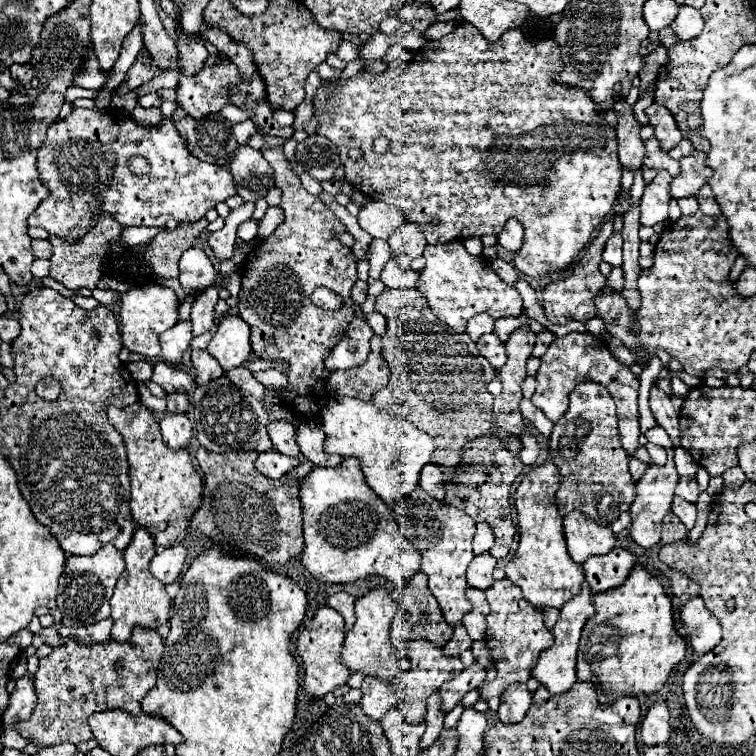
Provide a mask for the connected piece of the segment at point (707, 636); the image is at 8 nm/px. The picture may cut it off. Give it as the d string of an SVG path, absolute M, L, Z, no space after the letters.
M692 597L680 609L680 621L686 627L686 637L690 641L694 657L702 657L704 653L712 651L722 639L718 619L706 609L700 597Z

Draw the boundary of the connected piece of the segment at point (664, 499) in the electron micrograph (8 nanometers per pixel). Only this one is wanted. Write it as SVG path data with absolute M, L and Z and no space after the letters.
M668 449L668 463L664 467L652 465L646 469L642 479L636 483L636 497L630 505L630 515L632 515L632 527L630 527L630 537L642 545L642 547L652 547L660 541L660 525L666 513L670 511L670 503L674 497L674 489L678 483L678 473L674 467L674 451Z

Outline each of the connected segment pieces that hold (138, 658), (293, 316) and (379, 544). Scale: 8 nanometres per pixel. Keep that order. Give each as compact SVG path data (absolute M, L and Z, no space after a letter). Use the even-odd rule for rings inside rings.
M134 629L130 641L104 641L80 645L72 637L64 637L50 655L40 659L36 679L38 703L28 721L20 721L16 731L38 747L60 743L82 743L92 739L88 717L96 711L124 709L130 715L140 713L144 695L156 685L156 671L164 653L164 641L158 631Z
M282 147L276 149L264 149L262 151L264 159L270 163L270 167L276 173L276 187L282 189L282 211L284 211L284 221L278 225L276 233L272 233L268 239L256 243L246 259L246 265L242 269L242 291L238 295L238 315L250 325L250 343L252 343L252 353L256 353L260 359L266 361L284 361L288 365L286 377L288 377L288 387L272 389L270 393L274 397L280 397L284 403L288 403L296 413L300 413L306 421L320 421L322 409L326 407L330 393L326 391L330 371L324 367L324 359L328 355L328 349L336 345L340 335L344 335L346 325L352 321L354 311L352 311L352 299L350 299L350 289L356 283L356 257L348 247L344 247L338 241L338 233L342 233L346 227L344 223L314 195L310 195L296 173L292 173ZM316 287L328 287L336 291L338 295L344 297L344 307L338 311L326 311L316 307L310 301L310 295L314 293Z
M356 457L344 459L338 467L314 467L300 481L300 501L304 511L304 551L302 565L324 583L352 583L366 575L380 575L392 581L394 589L400 593L402 587L408 585L410 577L420 569L420 553L416 547L400 533L396 525L396 517L390 505L380 501L374 491L364 481L364 473L360 473L360 461Z

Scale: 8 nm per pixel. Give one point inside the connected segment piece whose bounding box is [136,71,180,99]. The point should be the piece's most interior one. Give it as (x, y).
(165, 78)

